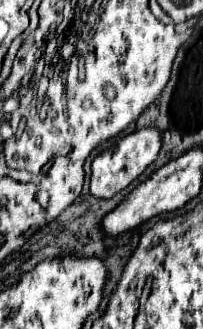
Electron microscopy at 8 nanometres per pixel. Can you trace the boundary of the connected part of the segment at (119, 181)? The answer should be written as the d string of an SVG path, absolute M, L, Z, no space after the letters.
M140 128L128 136L124 136L114 148L104 150L100 156L94 158L92 162L92 182L90 182L90 192L96 198L112 198L116 192L124 190L132 180L136 180L150 162L156 160L160 152L160 130L158 128Z

